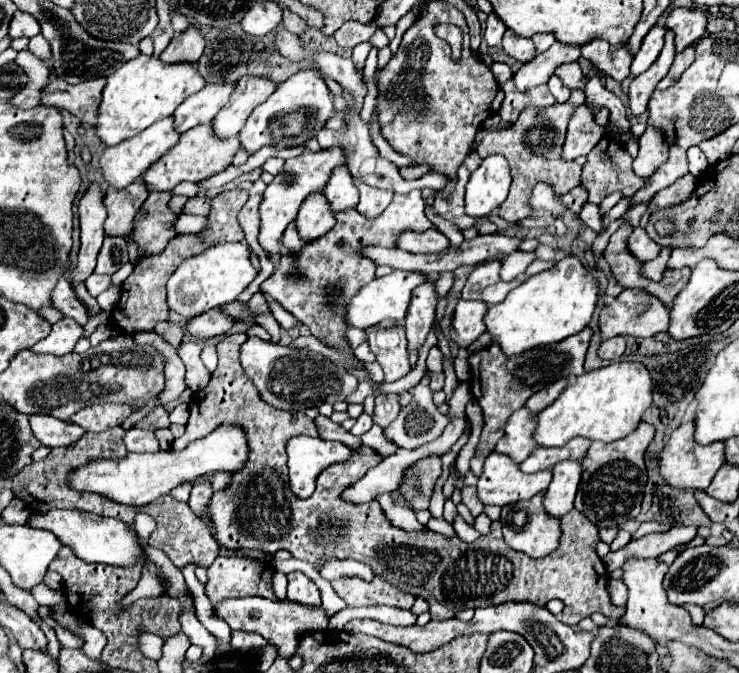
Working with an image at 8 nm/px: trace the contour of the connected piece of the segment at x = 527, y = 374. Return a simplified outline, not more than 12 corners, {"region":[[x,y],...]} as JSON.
{"region":[[592,331],[514,357],[470,355],[484,413],[470,461],[482,473],[508,417],[540,387],[584,373]]}

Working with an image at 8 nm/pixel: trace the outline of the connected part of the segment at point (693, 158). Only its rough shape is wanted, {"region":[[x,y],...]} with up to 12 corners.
{"region":[[698,147],[688,151],[690,171],[694,177],[708,167],[706,157]]}

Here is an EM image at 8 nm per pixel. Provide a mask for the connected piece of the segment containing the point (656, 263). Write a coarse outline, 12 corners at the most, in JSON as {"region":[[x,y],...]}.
{"region":[[670,247],[662,248],[656,259],[645,262],[642,275],[652,281],[662,279]]}

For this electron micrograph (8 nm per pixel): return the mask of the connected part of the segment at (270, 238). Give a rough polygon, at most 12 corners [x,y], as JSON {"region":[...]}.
{"region":[[342,147],[288,159],[260,203],[258,243],[280,255],[304,199],[322,193]]}

